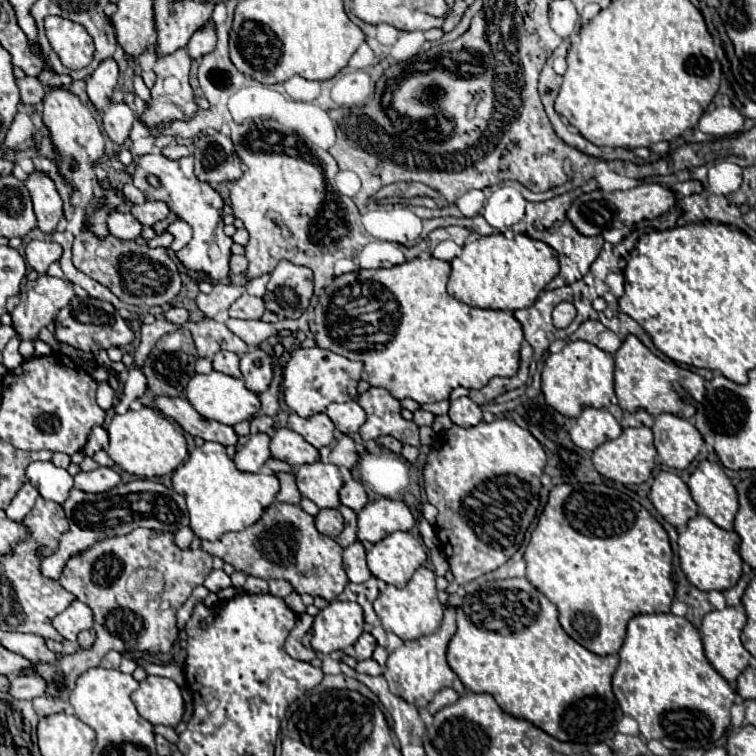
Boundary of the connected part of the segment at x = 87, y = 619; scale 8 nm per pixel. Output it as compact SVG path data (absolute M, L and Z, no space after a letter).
M74 600L64 612L60 612L54 620L52 620L54 628L66 638L66 640L76 640L78 632L80 630L86 630L86 628L92 628L94 620L92 620L92 610L80 602L80 600Z

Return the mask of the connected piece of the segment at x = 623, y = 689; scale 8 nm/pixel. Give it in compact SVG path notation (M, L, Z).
M668 612L638 614L628 622L626 638L620 648L620 664L616 668L616 700L626 716L638 720L644 740L660 740L670 750L682 750L708 748L726 732L736 692L706 660L700 632L686 618Z

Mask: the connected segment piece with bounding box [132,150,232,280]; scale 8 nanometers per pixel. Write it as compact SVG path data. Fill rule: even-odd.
M154 150L150 154L144 154L136 162L132 182L134 182L134 186L138 190L144 192L146 200L160 200L160 202L166 202L168 208L170 208L168 218L152 226L157 235L167 232L168 226L176 222L176 220L184 220L184 222L188 222L192 226L194 236L190 240L190 244L186 244L182 250L176 252L176 258L190 270L206 272L212 280L224 280L230 274L228 260L230 260L230 254L232 254L230 252L232 238L228 238L224 234L224 230L222 230L224 228L224 222L222 222L222 206L224 206L224 202L222 202L220 194L210 184L200 182L194 176L194 158L186 156L186 158L180 158L180 160L168 160L158 150ZM148 174L154 174L154 176L160 178L158 188L152 188L146 182Z

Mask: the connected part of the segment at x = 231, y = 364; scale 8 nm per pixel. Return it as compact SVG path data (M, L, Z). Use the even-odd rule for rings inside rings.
M218 352L212 360L212 366L214 370L218 372L224 372L228 376L234 376L234 378L242 378L240 374L240 368L238 368L238 356L234 352Z

